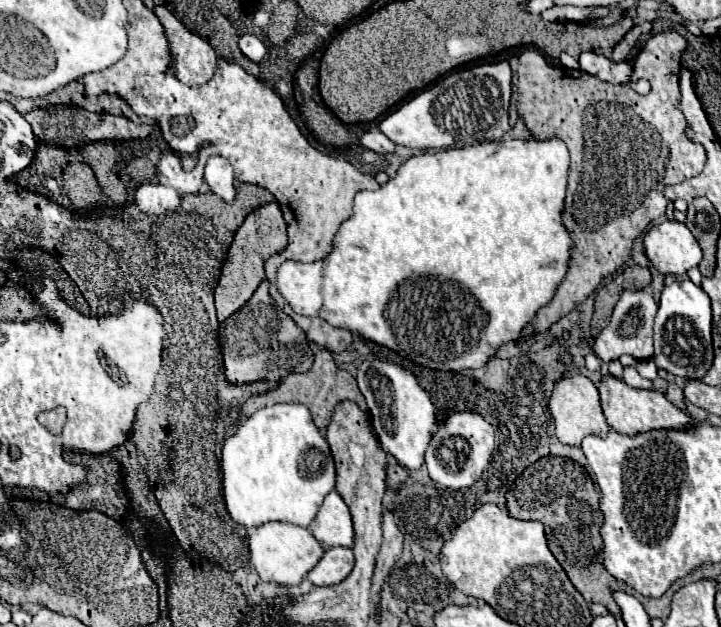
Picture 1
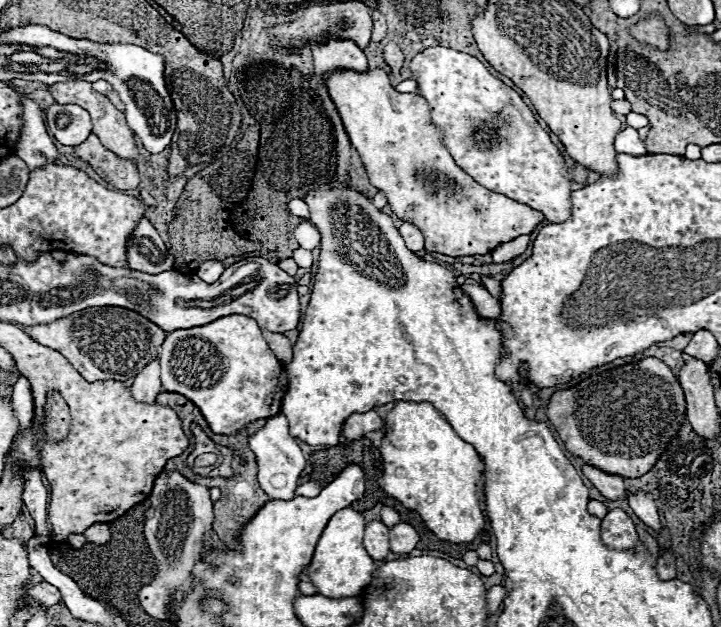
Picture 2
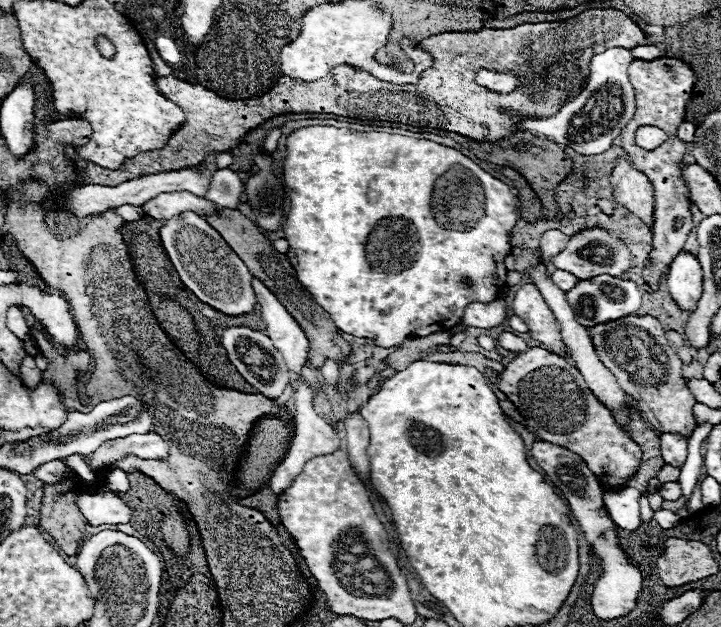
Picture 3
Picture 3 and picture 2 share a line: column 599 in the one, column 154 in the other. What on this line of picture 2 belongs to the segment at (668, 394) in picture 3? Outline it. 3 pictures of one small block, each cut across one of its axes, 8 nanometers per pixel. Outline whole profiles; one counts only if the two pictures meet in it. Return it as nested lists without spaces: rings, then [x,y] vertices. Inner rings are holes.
[[[92,306],[82,312],[74,312],[66,318],[58,318],[50,324],[38,324],[38,326],[22,326],[18,324],[28,336],[38,340],[40,344],[46,344],[48,348],[54,348],[62,352],[68,362],[88,380],[128,380],[134,378],[154,356],[158,356],[158,348],[162,346],[162,340],[166,338],[166,332],[162,332],[156,324],[150,324],[150,320],[138,316],[134,310],[118,308],[118,306]]]

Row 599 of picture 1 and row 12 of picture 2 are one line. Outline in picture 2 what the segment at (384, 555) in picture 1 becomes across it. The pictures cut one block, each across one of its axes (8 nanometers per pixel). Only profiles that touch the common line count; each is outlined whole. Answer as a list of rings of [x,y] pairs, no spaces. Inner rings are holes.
[[[378,10],[372,12],[372,20],[374,20],[374,30],[372,30],[372,42],[380,42],[386,36],[386,18],[384,14],[380,14]]]

